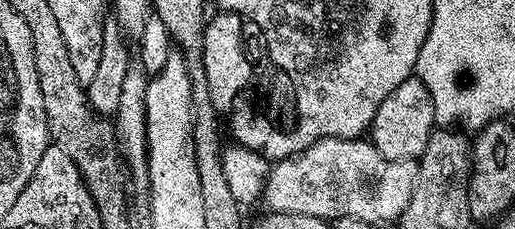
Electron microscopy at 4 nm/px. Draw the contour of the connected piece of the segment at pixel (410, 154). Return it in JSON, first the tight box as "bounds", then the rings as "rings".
{"bounds":[368,77,436,160],"rings":[[[417,77],[405,79],[384,101],[380,101],[380,109],[376,109],[376,117],[368,132],[369,142],[386,159],[417,160],[428,145],[428,137],[436,129],[434,122],[434,105],[430,91]]]}

